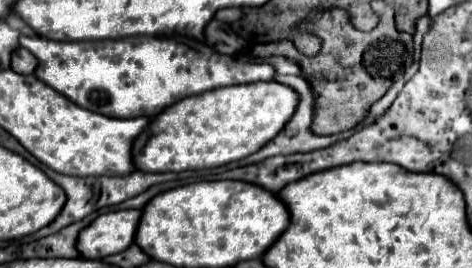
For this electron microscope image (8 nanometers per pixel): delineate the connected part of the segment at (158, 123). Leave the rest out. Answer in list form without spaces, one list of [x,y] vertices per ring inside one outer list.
[[[268,81],[250,85],[232,85],[186,97],[152,119],[146,131],[134,143],[134,165],[140,171],[166,173],[188,169],[210,169],[230,161],[240,161],[266,143],[282,129],[292,111],[296,111],[296,91],[292,87]]]

